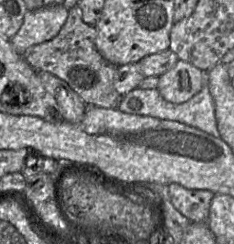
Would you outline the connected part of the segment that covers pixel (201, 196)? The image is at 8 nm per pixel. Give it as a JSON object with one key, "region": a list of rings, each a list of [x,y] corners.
{"region":[[[177,183],[169,184],[168,190],[175,209],[191,223],[207,223],[213,192],[187,189]]]}

